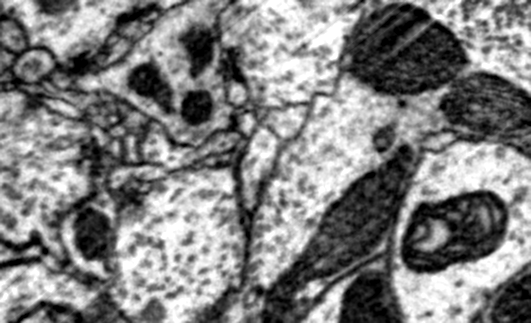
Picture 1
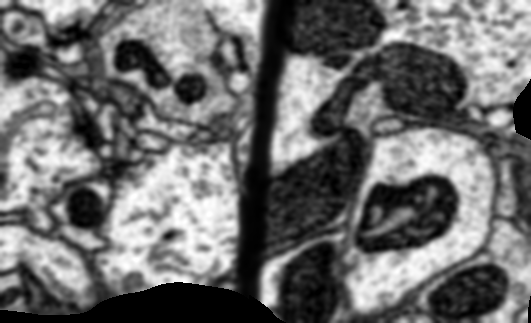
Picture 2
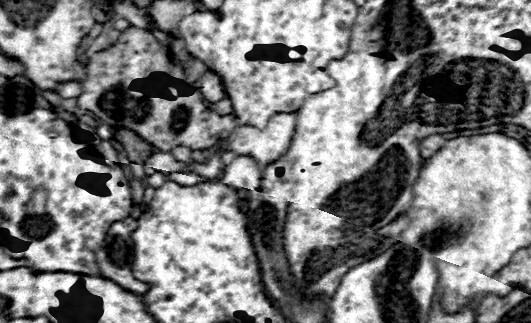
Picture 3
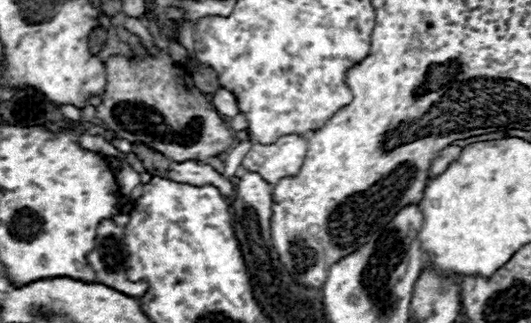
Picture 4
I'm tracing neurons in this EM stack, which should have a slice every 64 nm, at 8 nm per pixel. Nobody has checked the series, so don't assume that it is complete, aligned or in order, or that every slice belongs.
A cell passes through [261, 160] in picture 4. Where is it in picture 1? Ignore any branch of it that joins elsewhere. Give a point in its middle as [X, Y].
[287, 122]

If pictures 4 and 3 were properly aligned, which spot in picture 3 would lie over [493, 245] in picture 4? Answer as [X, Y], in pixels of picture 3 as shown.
[486, 247]

